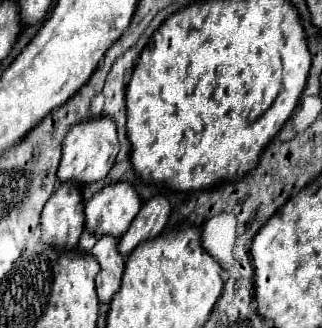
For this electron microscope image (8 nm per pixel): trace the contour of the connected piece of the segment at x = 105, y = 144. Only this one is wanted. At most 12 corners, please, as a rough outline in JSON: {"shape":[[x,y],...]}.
{"shape":[[112,117],[72,125],[60,181],[108,175],[120,143]]}

